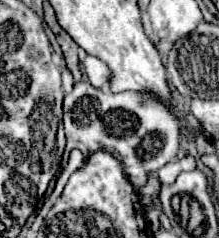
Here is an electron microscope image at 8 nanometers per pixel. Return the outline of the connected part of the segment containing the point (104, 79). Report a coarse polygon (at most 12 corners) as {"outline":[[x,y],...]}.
{"outline":[[87,55],[79,61],[87,81],[109,89],[111,71],[101,59]]}

